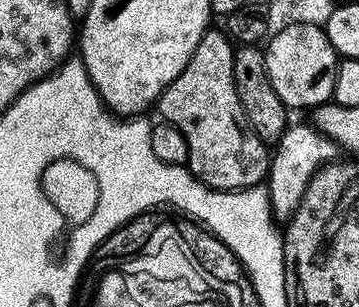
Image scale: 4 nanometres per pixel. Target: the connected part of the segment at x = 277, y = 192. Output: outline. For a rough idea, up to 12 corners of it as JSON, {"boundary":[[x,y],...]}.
{"boundary":[[290,125],[272,152],[269,206],[292,219],[313,174],[337,144]]}

